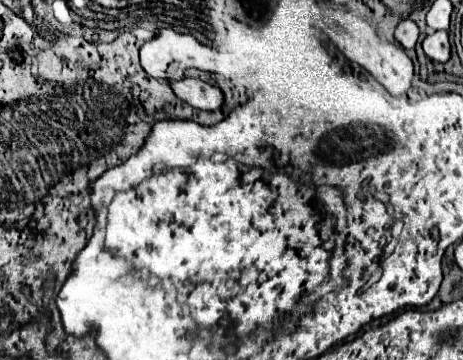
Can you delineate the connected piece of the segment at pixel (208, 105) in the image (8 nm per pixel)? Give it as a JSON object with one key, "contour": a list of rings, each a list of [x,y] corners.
{"contour":[[[182,78],[182,80],[172,80],[168,84],[176,96],[180,96],[184,102],[188,102],[194,108],[218,110],[222,106],[224,100],[222,92],[208,82],[196,78]]]}

